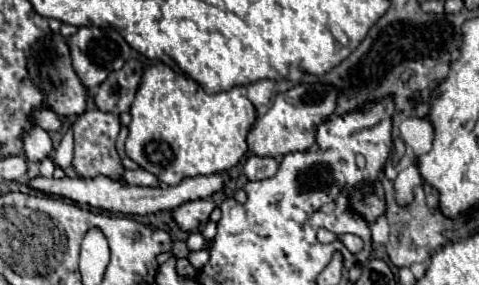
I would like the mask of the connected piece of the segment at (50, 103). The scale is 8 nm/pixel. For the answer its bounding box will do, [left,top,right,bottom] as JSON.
[27,30,89,118]

